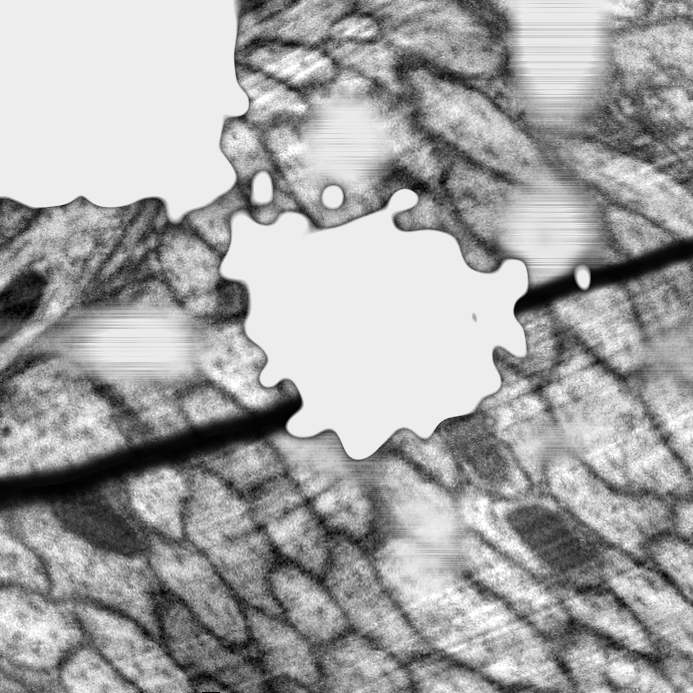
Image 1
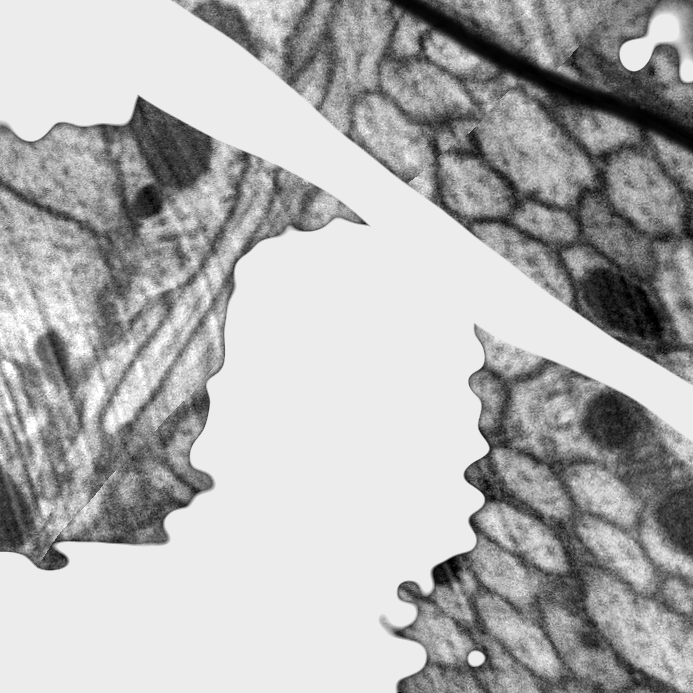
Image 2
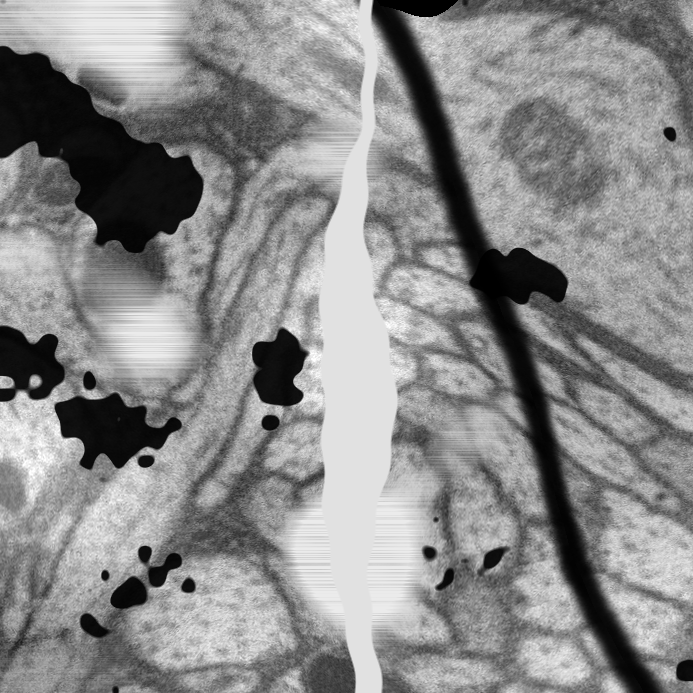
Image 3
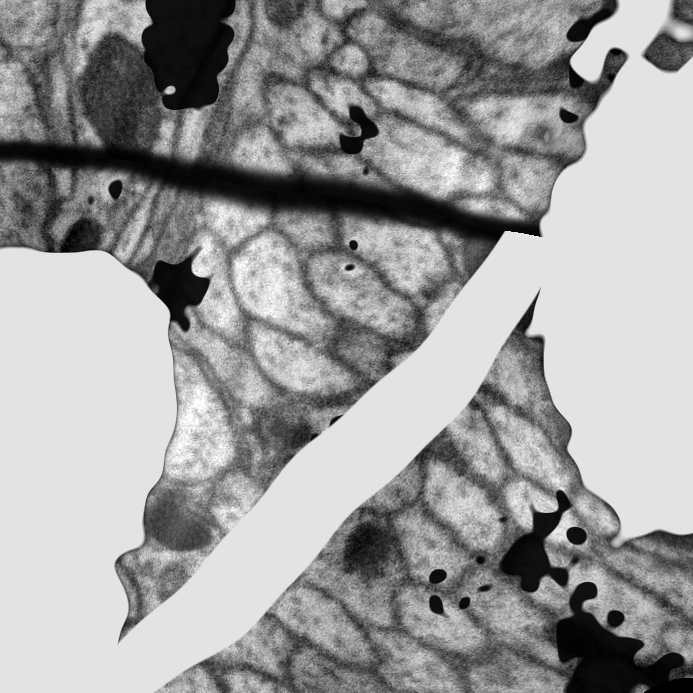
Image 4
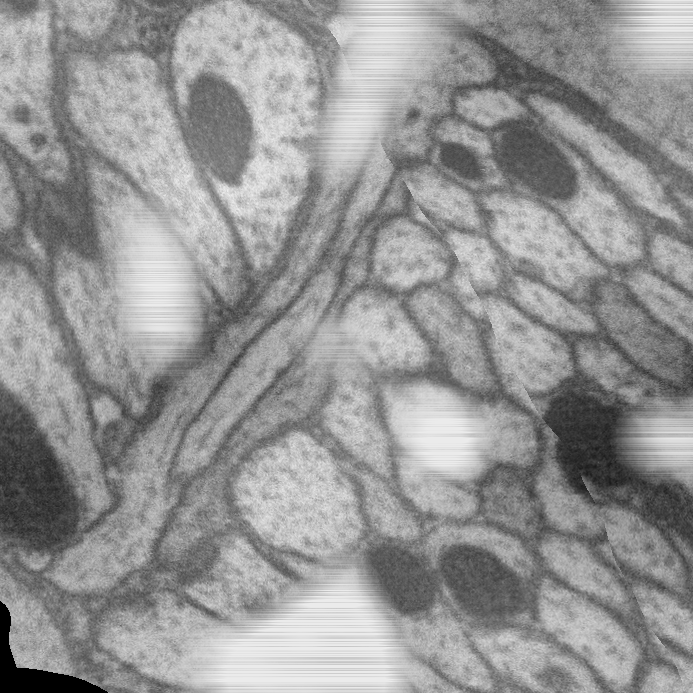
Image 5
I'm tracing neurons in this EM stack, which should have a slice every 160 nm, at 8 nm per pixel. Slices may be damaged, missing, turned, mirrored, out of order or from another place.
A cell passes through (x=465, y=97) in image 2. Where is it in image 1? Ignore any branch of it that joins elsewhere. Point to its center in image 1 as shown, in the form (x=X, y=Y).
(x=261, y=101)

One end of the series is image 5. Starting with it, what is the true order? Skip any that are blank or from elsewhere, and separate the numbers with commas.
5, 3, 2, 4, 1

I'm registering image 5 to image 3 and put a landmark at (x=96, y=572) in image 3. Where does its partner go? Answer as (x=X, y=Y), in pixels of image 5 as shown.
(x=175, y=408)

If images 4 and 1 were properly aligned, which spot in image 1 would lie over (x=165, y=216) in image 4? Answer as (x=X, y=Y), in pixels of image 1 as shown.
(x=140, y=286)

